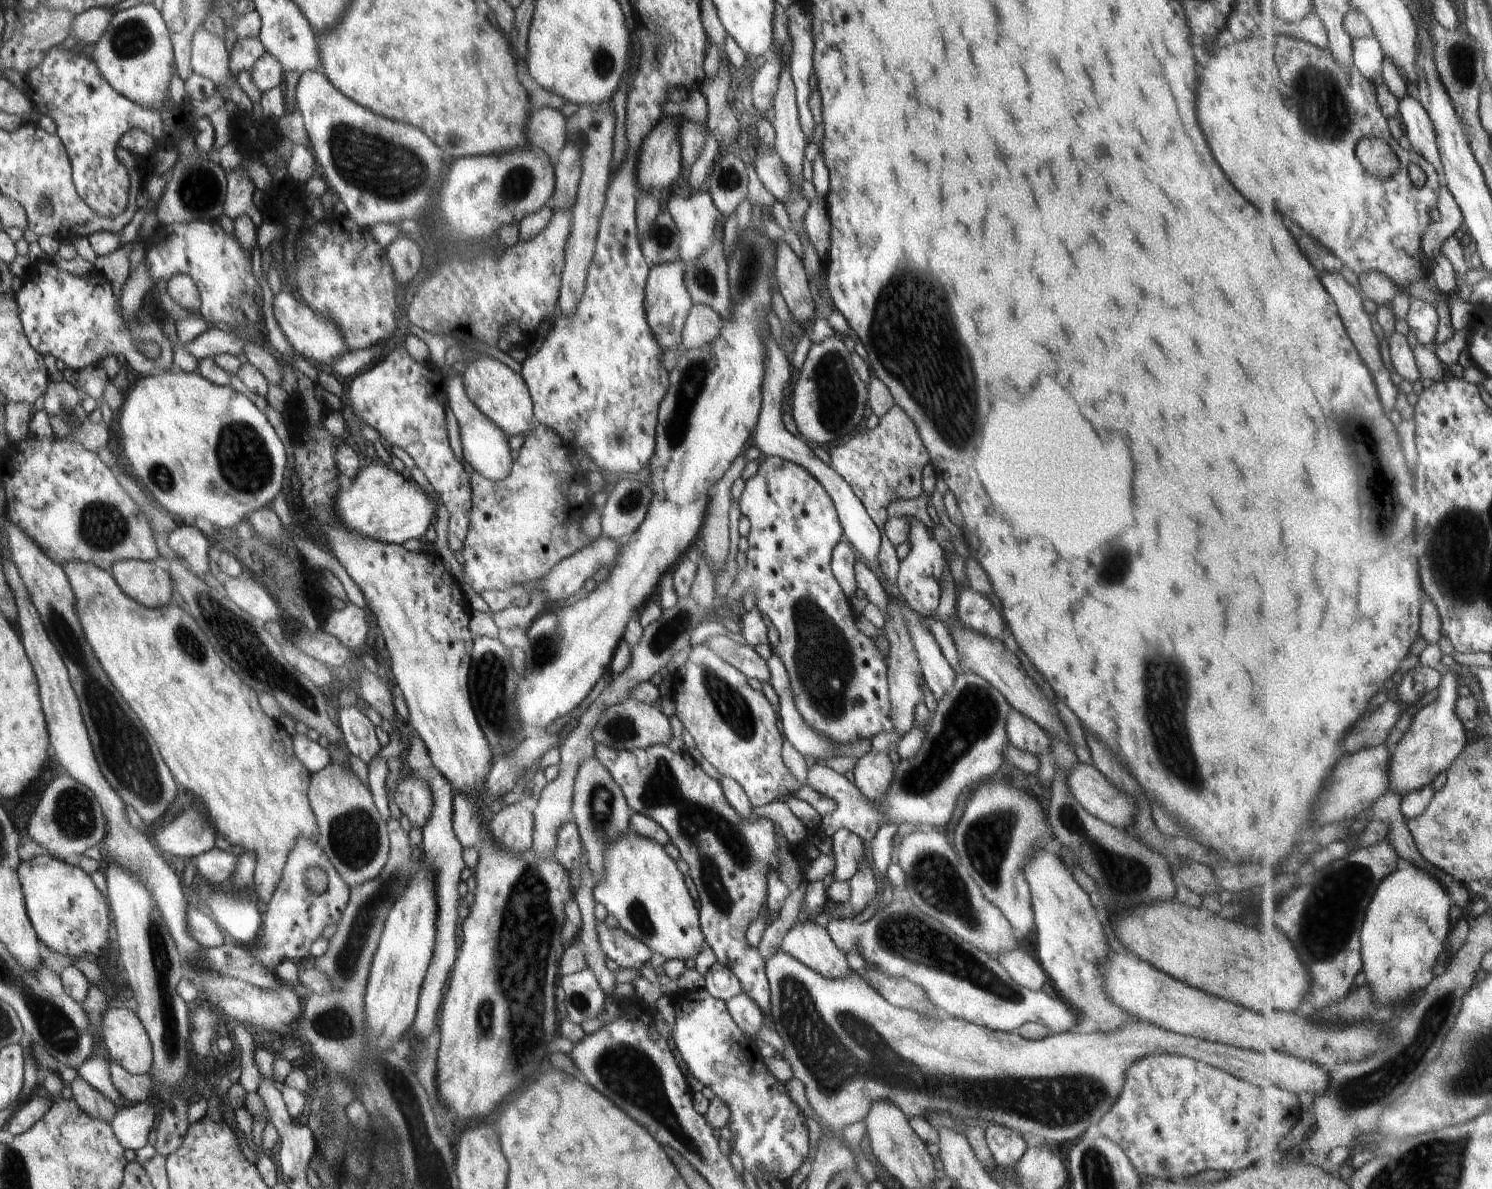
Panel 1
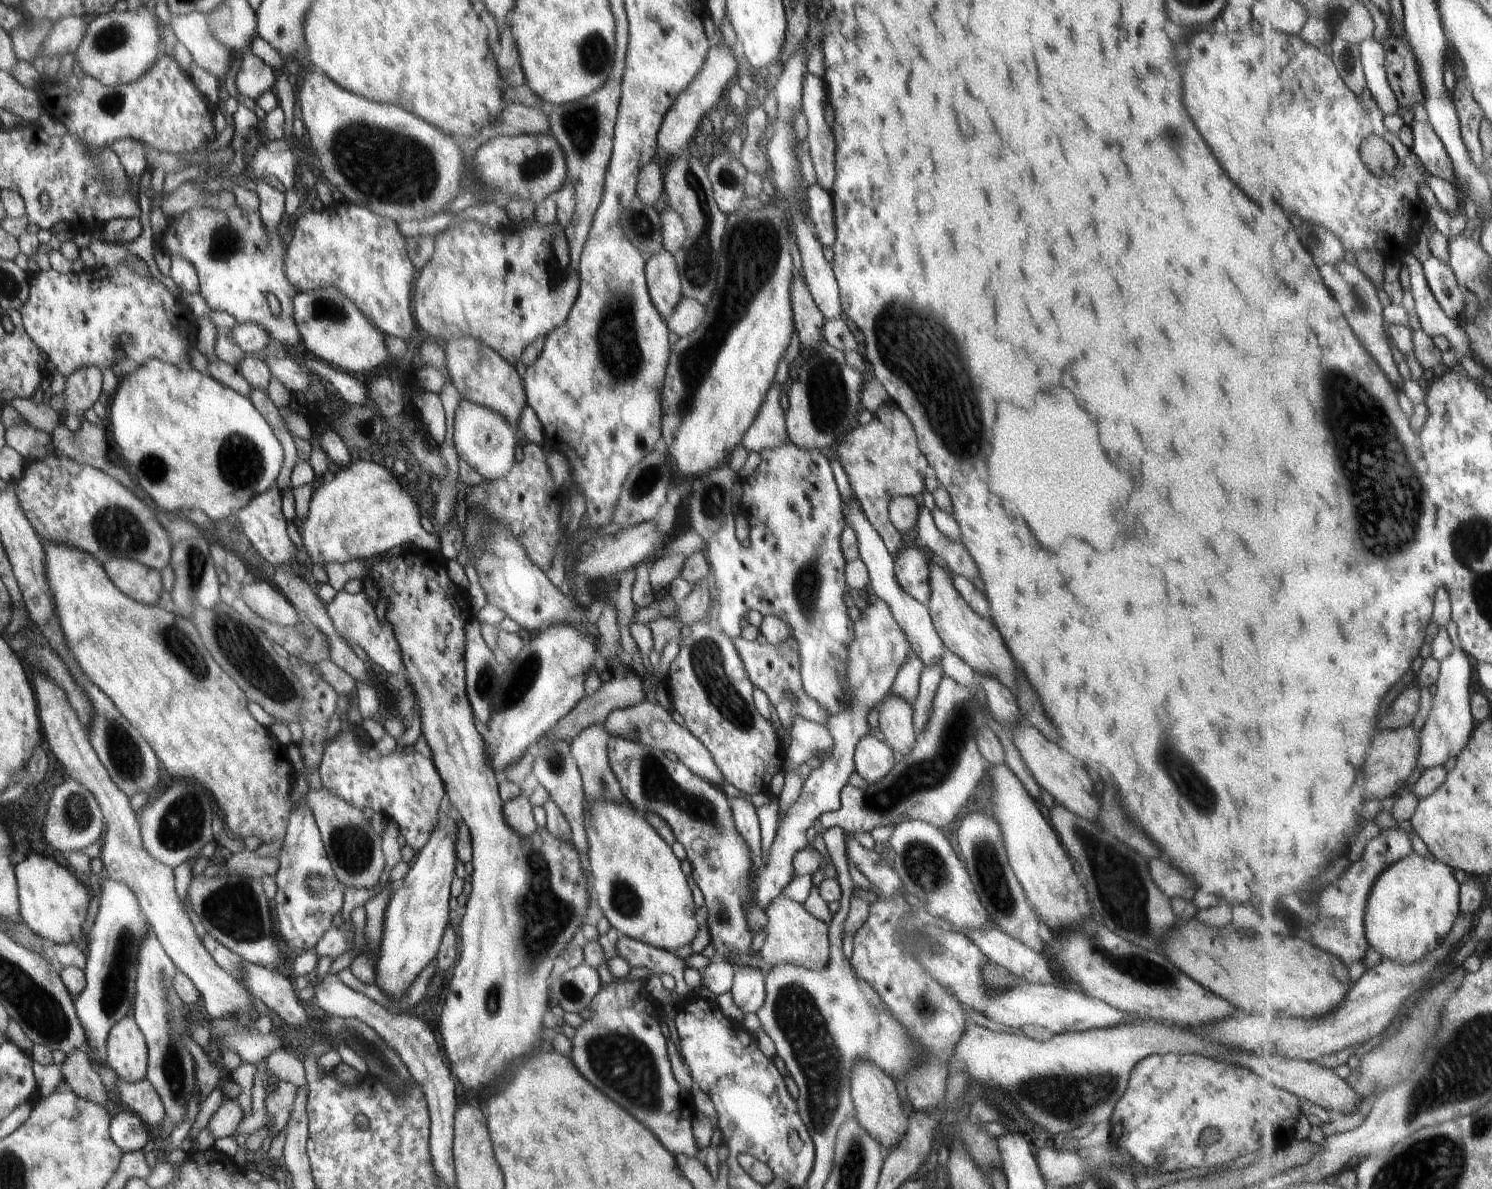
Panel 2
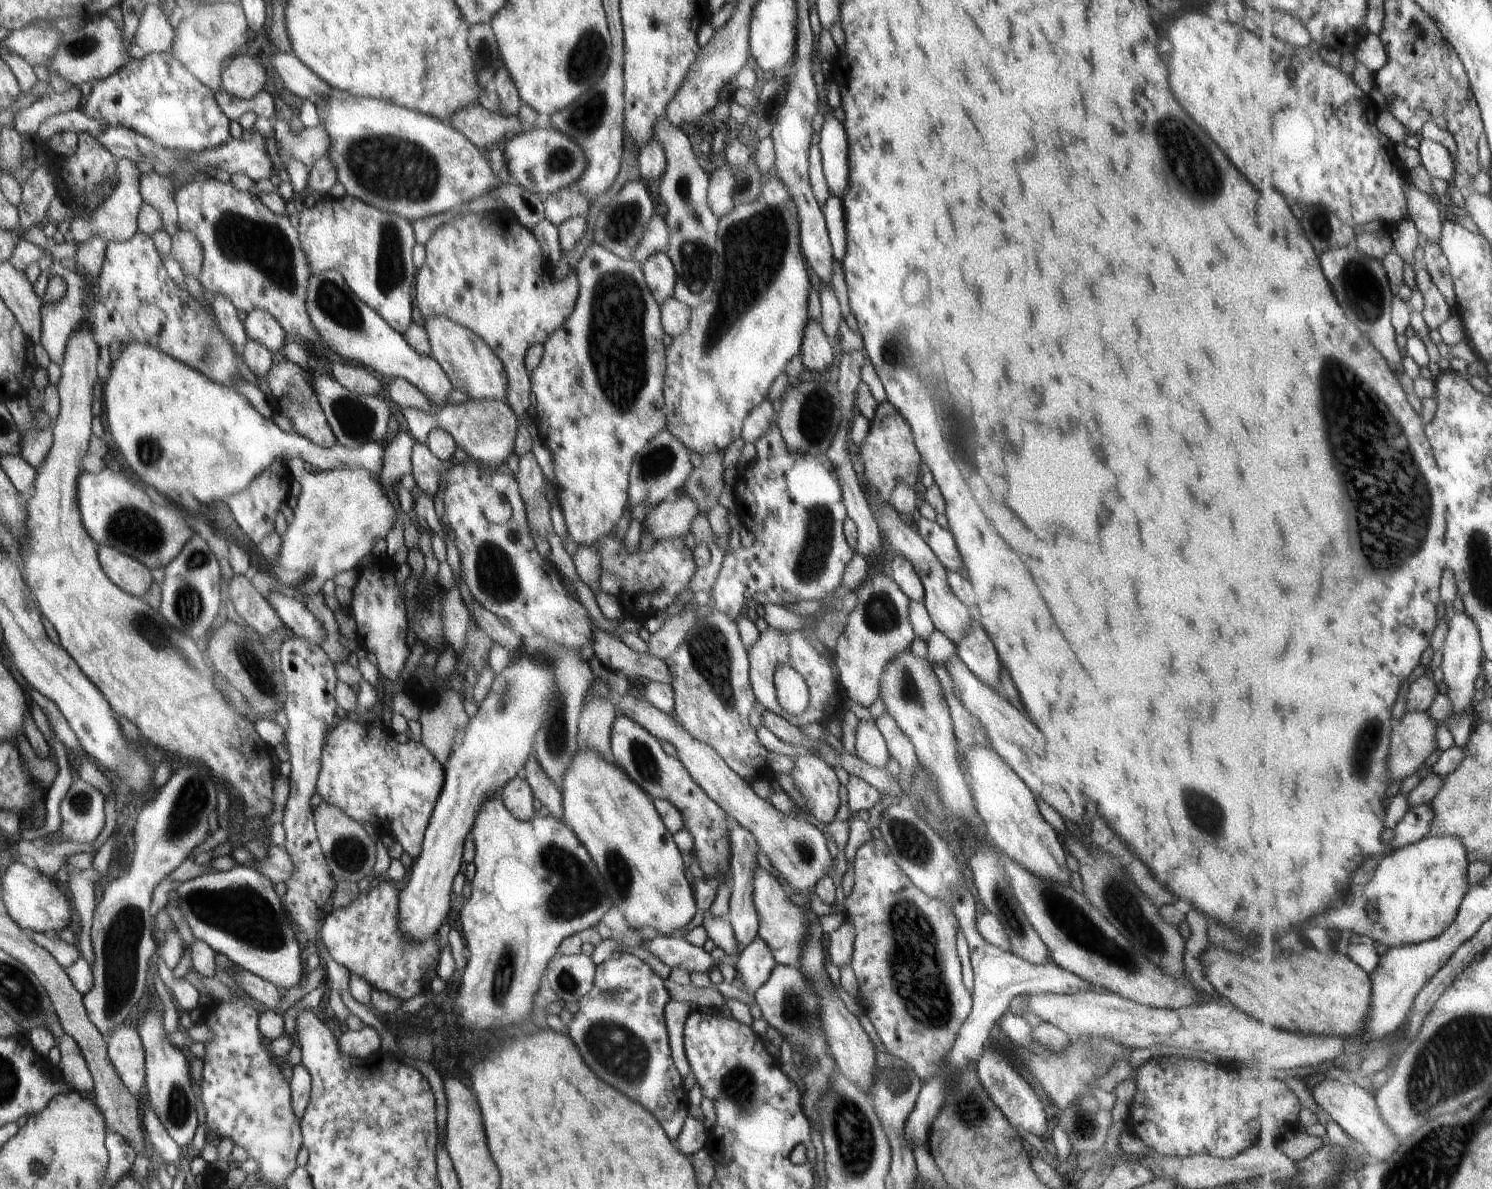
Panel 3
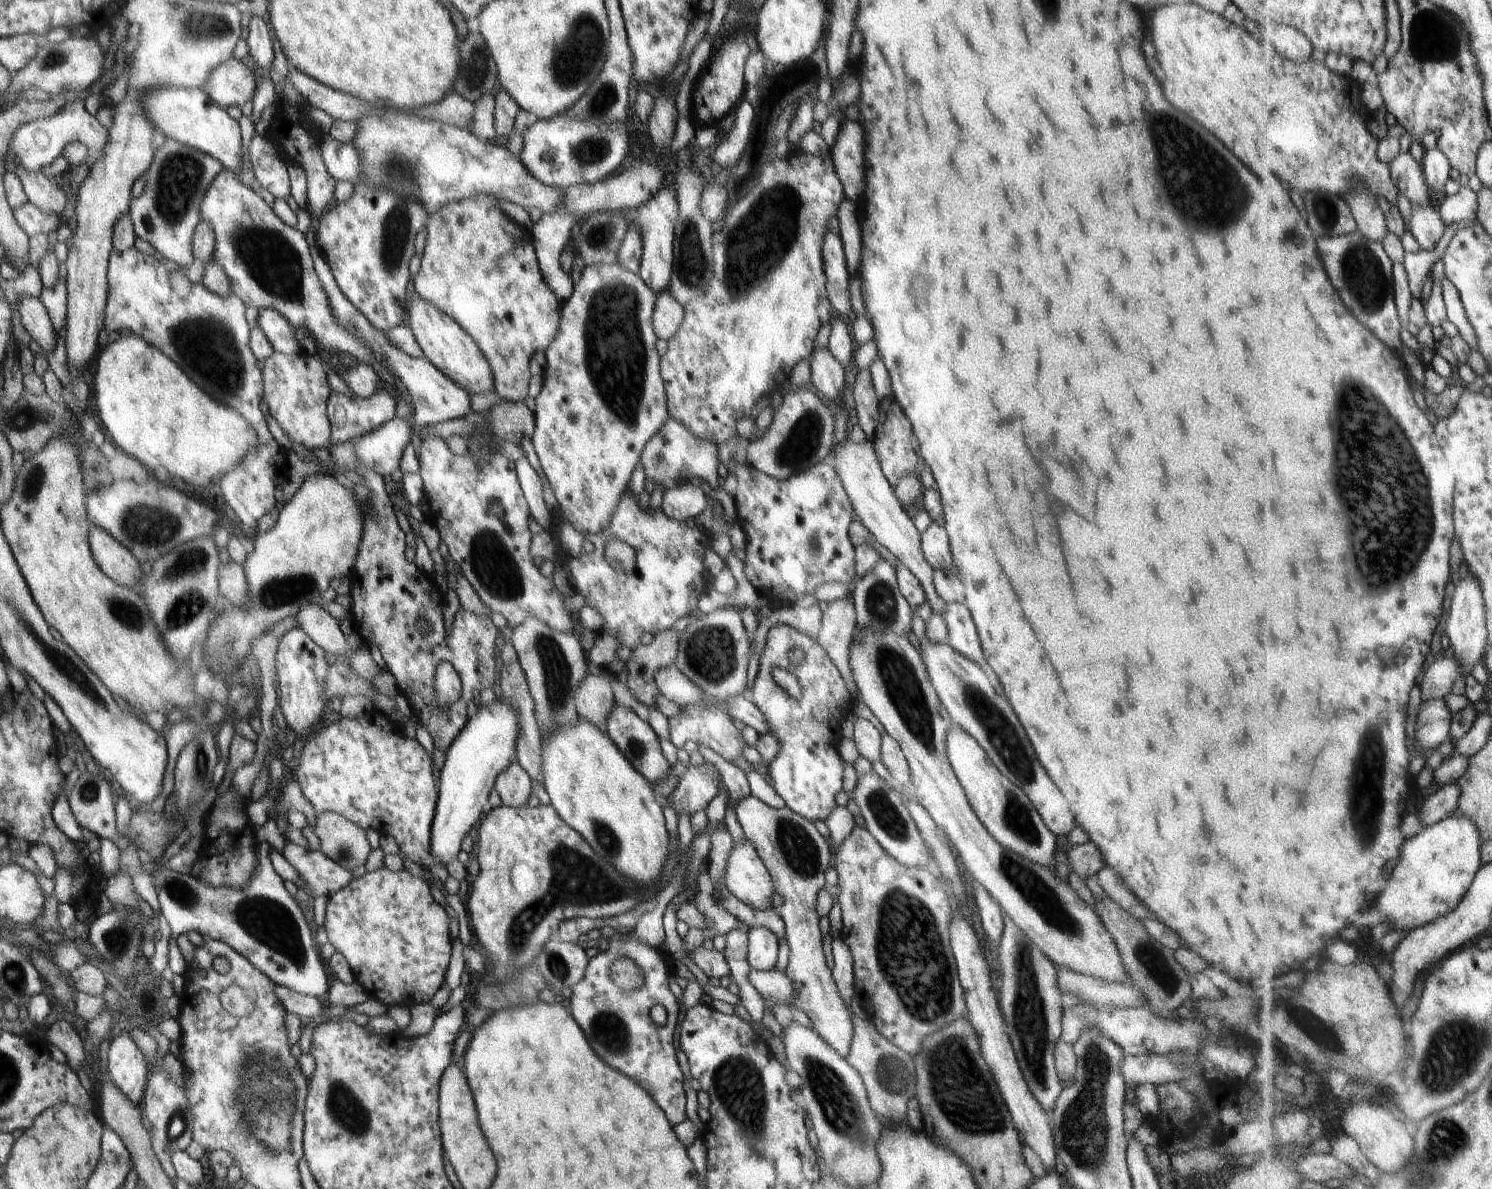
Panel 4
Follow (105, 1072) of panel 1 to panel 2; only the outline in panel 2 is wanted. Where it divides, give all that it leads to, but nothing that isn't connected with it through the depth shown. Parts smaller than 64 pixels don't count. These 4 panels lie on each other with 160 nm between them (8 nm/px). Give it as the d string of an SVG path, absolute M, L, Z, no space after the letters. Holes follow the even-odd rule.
M114 879L100 881L97 890L100 905L93 927L88 934L87 965L83 970L86 979L84 990L73 999L84 1029L85 1048L94 1066L106 1063L107 1038L112 1026L128 1014L133 1007L137 977L138 947L150 927L142 912L136 893L127 883Z

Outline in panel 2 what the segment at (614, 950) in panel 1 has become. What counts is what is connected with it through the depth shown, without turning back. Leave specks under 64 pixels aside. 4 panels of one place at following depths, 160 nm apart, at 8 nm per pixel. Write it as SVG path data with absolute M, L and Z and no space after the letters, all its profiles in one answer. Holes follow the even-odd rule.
M620 935L615 947L617 956L624 958L630 969L646 966L655 976L662 973L671 974L675 978L675 988L671 994L684 999L684 1002L691 997L692 990L683 977L684 959L680 959L676 954L667 950L634 940L626 935Z

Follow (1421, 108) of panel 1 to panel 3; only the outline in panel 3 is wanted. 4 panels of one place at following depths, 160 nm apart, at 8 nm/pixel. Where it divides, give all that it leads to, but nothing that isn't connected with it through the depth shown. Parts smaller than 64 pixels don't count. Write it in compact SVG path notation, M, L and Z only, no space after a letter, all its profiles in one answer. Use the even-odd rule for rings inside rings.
M1420 138L1420 152L1423 165L1434 178L1452 182L1458 175L1457 165L1452 158L1450 148L1428 138Z

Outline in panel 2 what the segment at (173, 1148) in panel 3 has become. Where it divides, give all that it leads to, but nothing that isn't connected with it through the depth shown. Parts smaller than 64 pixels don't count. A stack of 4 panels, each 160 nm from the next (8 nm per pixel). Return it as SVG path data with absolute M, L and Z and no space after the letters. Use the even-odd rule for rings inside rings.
M116 1077L115 1090L119 1100L128 1104L147 1126L162 1126L166 1111L152 1083L144 1077L138 1082L128 1082Z

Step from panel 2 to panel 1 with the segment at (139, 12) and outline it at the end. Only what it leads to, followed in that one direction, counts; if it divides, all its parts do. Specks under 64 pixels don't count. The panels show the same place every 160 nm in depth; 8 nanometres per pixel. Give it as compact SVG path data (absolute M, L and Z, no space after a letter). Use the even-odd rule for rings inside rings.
M141 3L114 13L108 28L105 29L106 32L95 42L92 53L92 60L96 63L98 72L118 94L146 109L159 109L169 96L168 86L172 74L175 73L173 44L160 11L153 4Z

